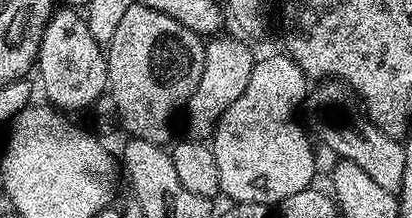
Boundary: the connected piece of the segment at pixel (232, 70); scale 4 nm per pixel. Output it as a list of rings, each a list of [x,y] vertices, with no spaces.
[[[217,35],[204,46],[204,66],[202,79],[198,79],[198,87],[194,95],[190,95],[186,106],[188,113],[188,129],[193,138],[208,139],[216,131],[216,124],[222,115],[246,91],[246,83],[250,83],[250,71],[254,64],[254,56],[236,37]]]

